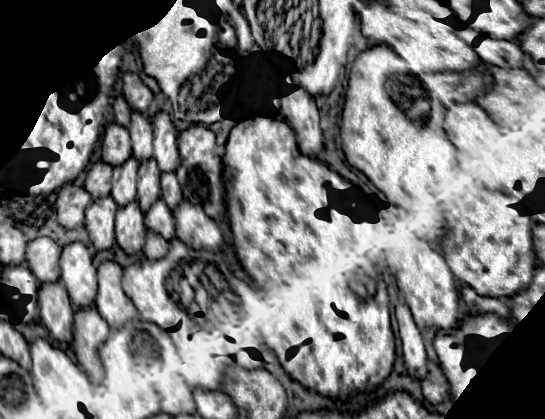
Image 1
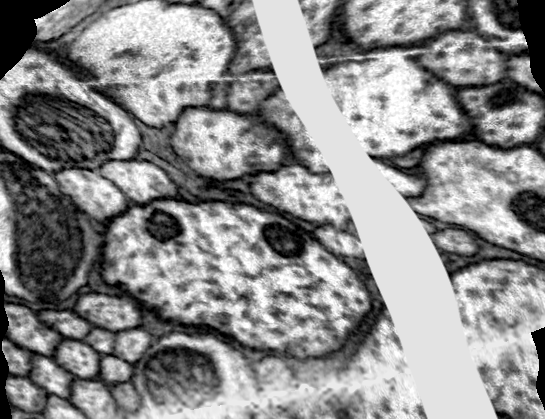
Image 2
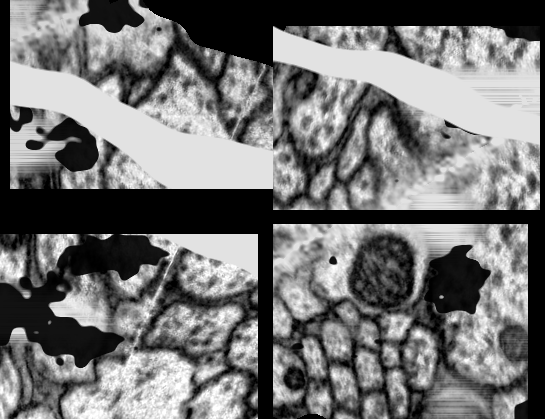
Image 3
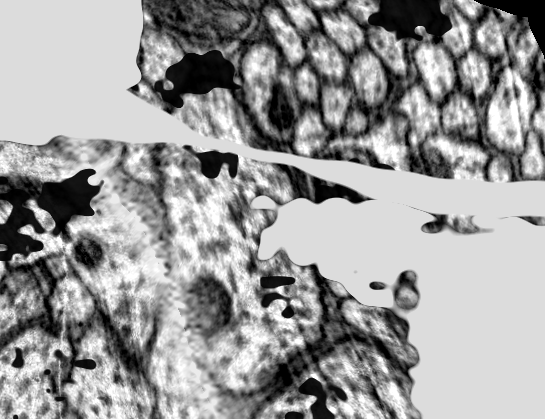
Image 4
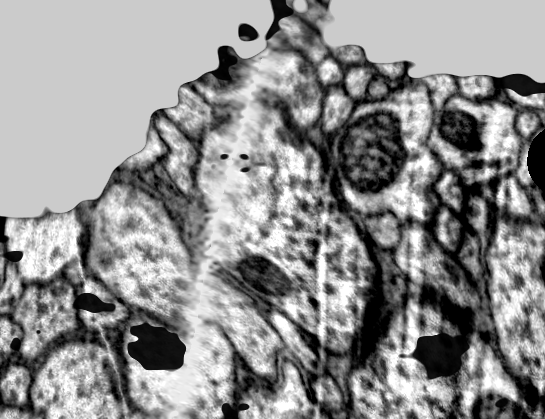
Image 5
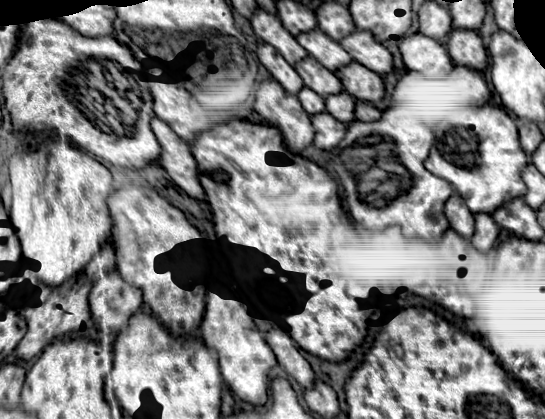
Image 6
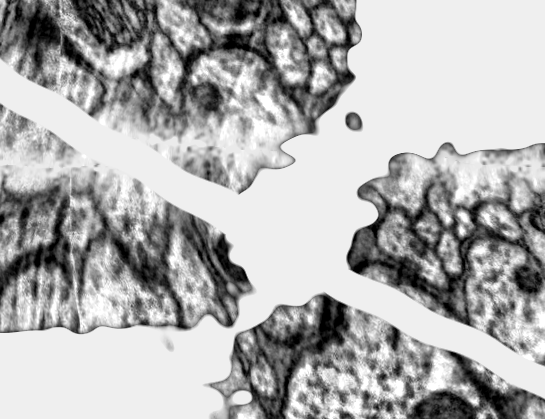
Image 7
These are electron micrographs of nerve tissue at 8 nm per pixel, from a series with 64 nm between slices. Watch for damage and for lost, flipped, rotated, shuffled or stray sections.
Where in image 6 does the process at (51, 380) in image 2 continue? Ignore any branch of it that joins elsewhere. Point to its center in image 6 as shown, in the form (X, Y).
(332, 57)

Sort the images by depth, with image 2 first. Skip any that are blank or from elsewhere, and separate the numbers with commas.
2, 3, 7, 6, 5, 4, 1

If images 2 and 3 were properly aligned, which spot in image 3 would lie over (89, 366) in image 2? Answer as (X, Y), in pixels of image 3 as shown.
(362, 363)

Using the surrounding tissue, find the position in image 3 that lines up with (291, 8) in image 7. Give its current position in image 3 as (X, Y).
(402, 391)

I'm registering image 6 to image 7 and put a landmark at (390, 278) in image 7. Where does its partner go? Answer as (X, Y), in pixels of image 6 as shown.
(420, 309)

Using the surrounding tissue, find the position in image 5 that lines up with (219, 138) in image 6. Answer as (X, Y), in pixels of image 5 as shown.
(222, 127)

